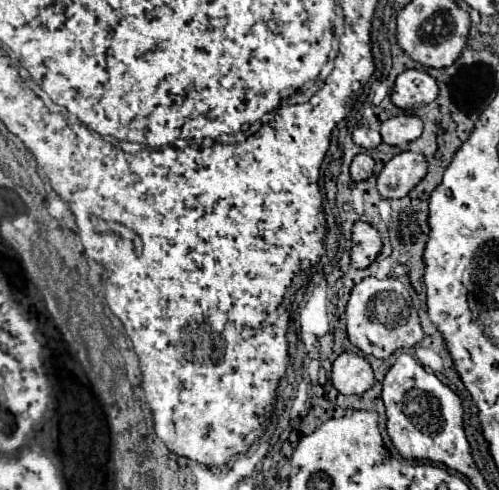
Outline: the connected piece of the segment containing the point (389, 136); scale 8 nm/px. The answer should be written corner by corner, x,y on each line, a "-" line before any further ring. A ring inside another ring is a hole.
400,114
400,116
388,118
386,122
382,122
380,134
382,134
382,140
386,144
402,146
402,144
410,144
416,138
420,138
422,128
424,128
424,124
422,124
422,120
418,116

